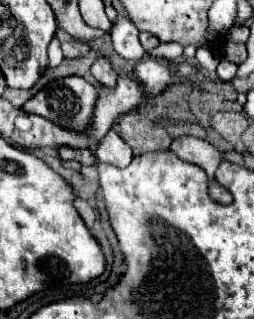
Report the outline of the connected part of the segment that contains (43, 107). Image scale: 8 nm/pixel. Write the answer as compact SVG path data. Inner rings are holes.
M66 76L66 78L58 78L50 84L46 84L34 98L30 98L22 110L30 112L30 114L38 114L44 116L48 120L52 120L54 124L60 124L64 128L72 128L72 130L84 130L92 118L92 110L94 110L94 102L96 102L96 88L86 82L82 76Z

